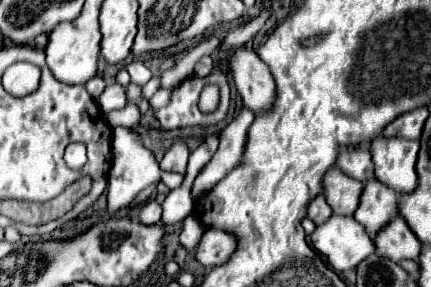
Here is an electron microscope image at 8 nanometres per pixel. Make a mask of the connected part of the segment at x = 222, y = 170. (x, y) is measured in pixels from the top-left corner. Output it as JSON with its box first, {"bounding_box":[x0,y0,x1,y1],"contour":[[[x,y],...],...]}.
{"bounding_box":[192,106,254,200],"contour":[[[244,106],[238,116],[234,116],[228,126],[220,132],[220,146],[214,154],[214,158],[200,170],[200,174],[196,176],[194,184],[192,184],[192,198],[196,200],[200,194],[204,194],[206,190],[210,190],[216,182],[220,182],[224,178],[224,174],[228,174],[238,160],[242,158],[242,150],[246,144],[246,132],[248,126],[252,124],[254,114]]]}

